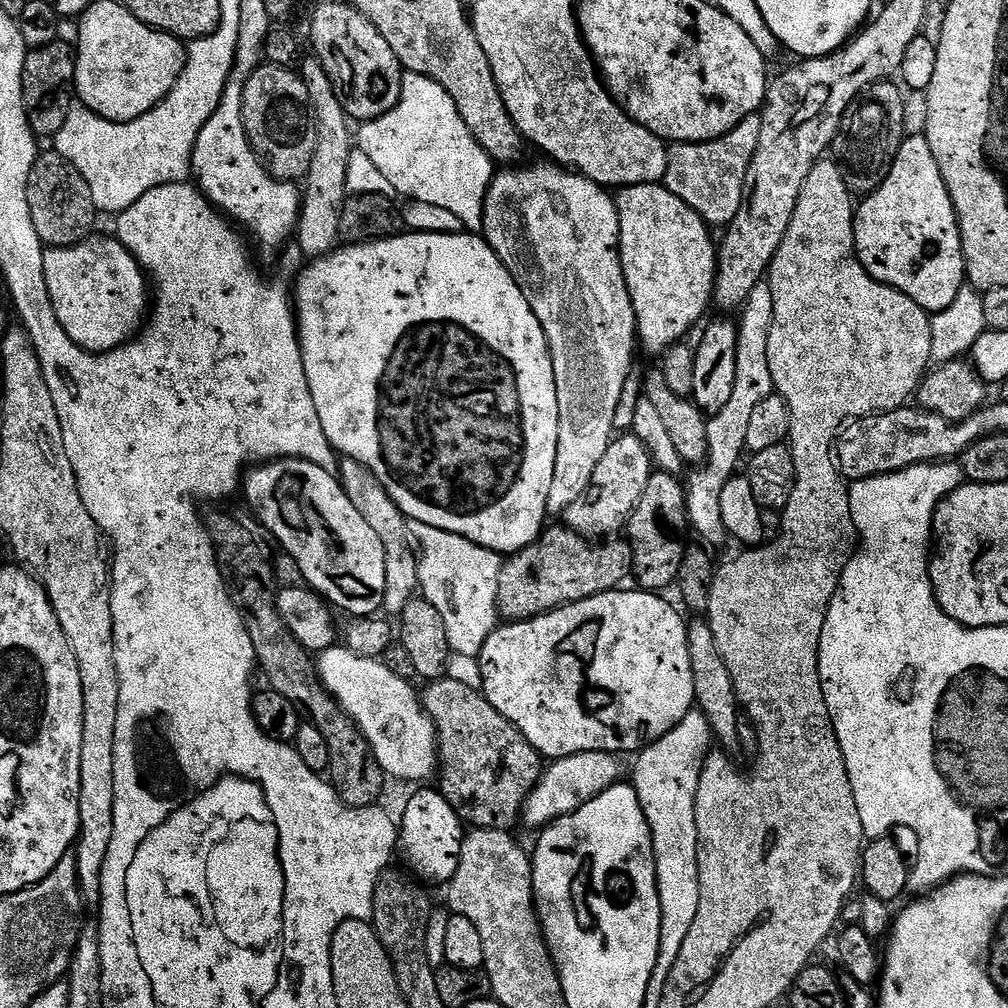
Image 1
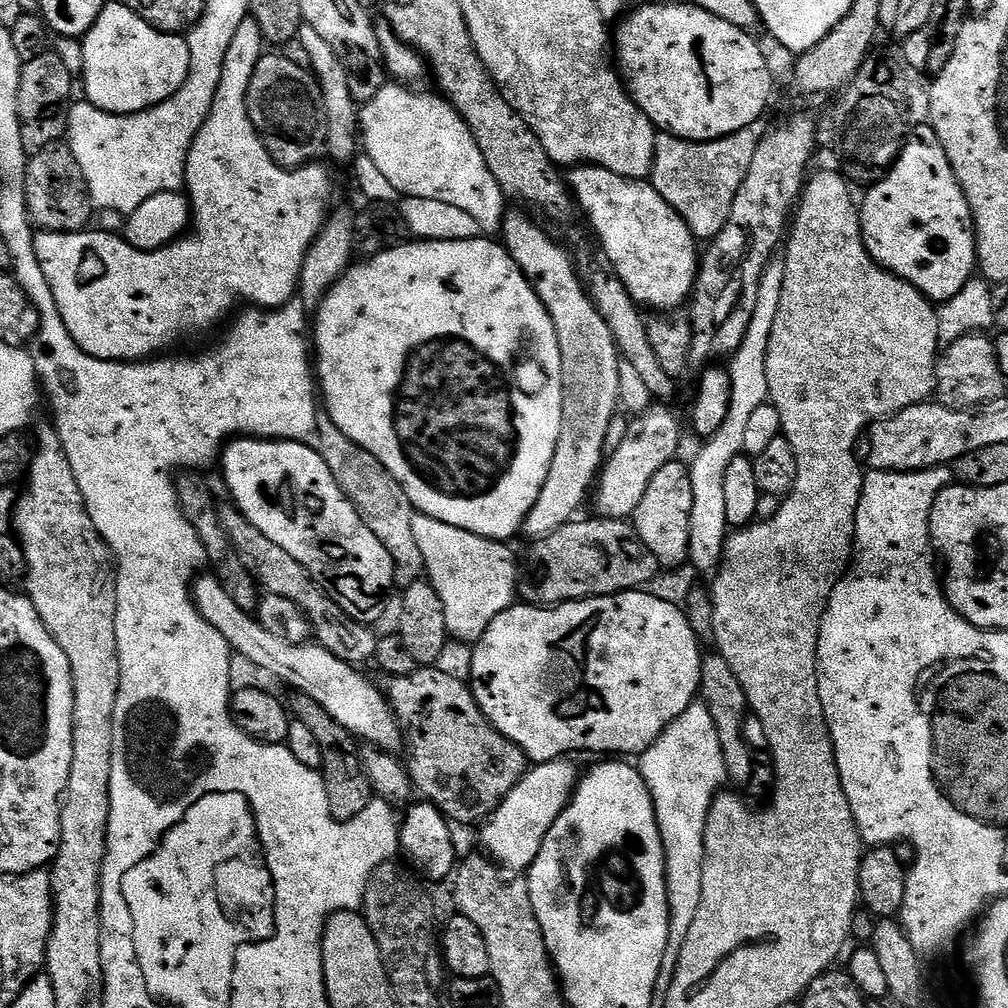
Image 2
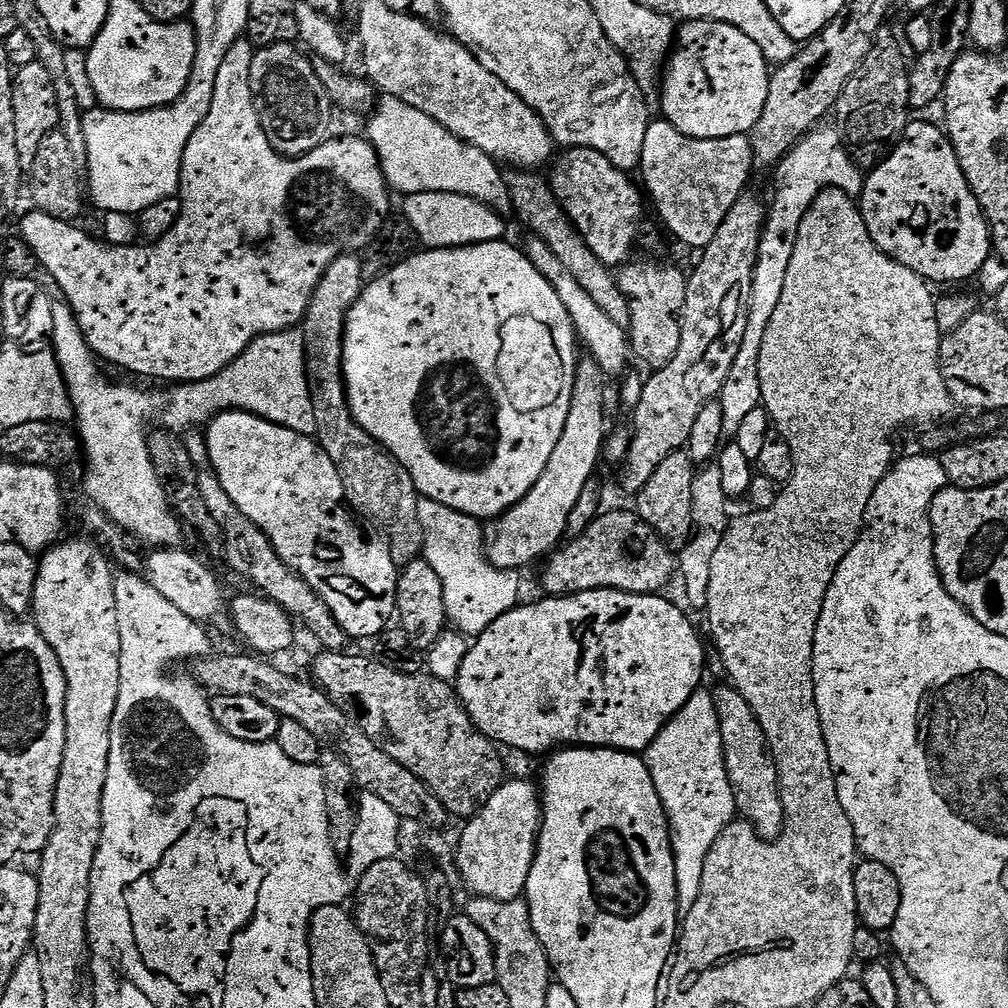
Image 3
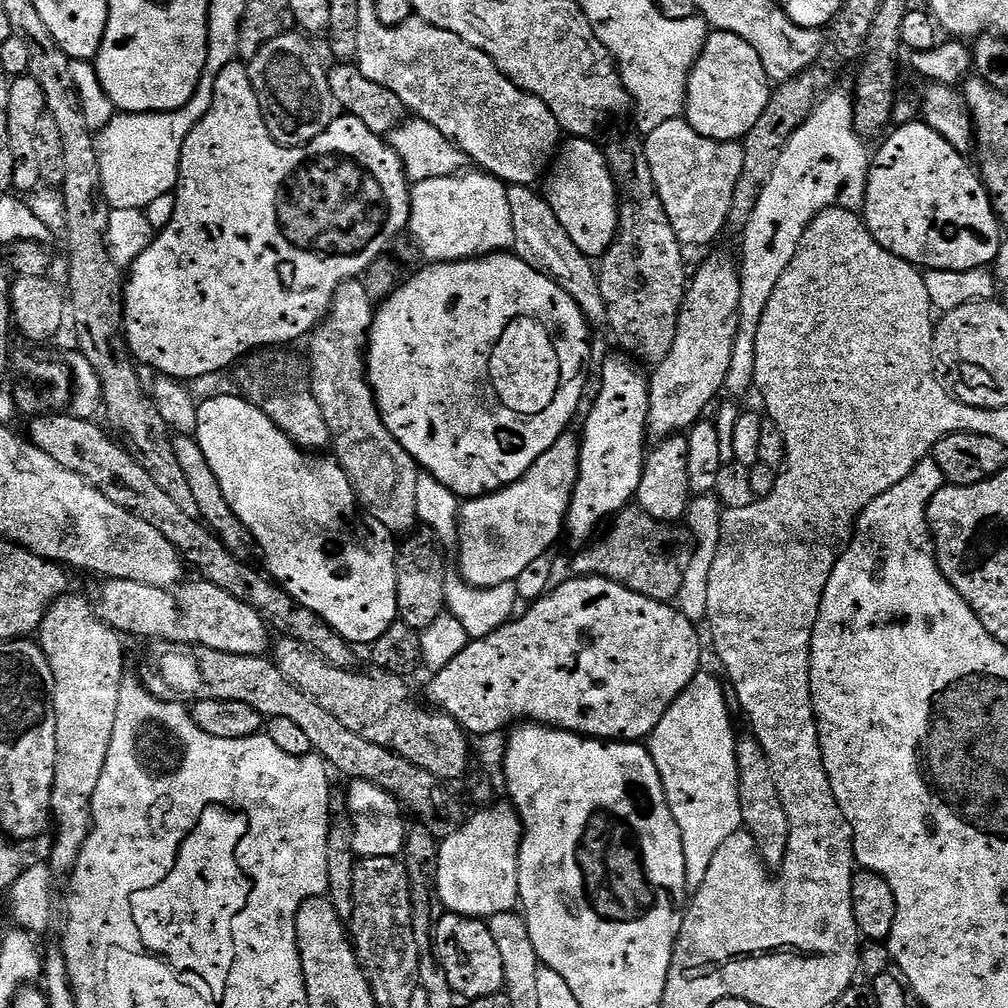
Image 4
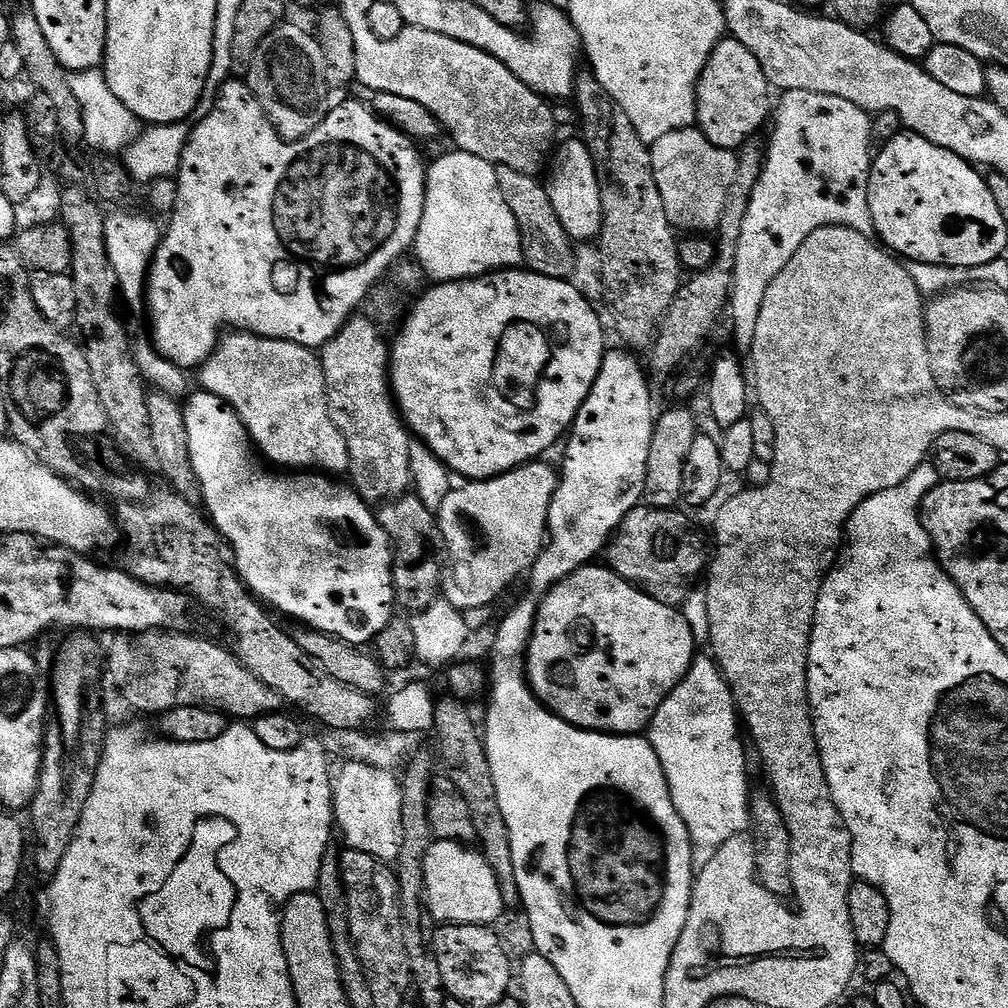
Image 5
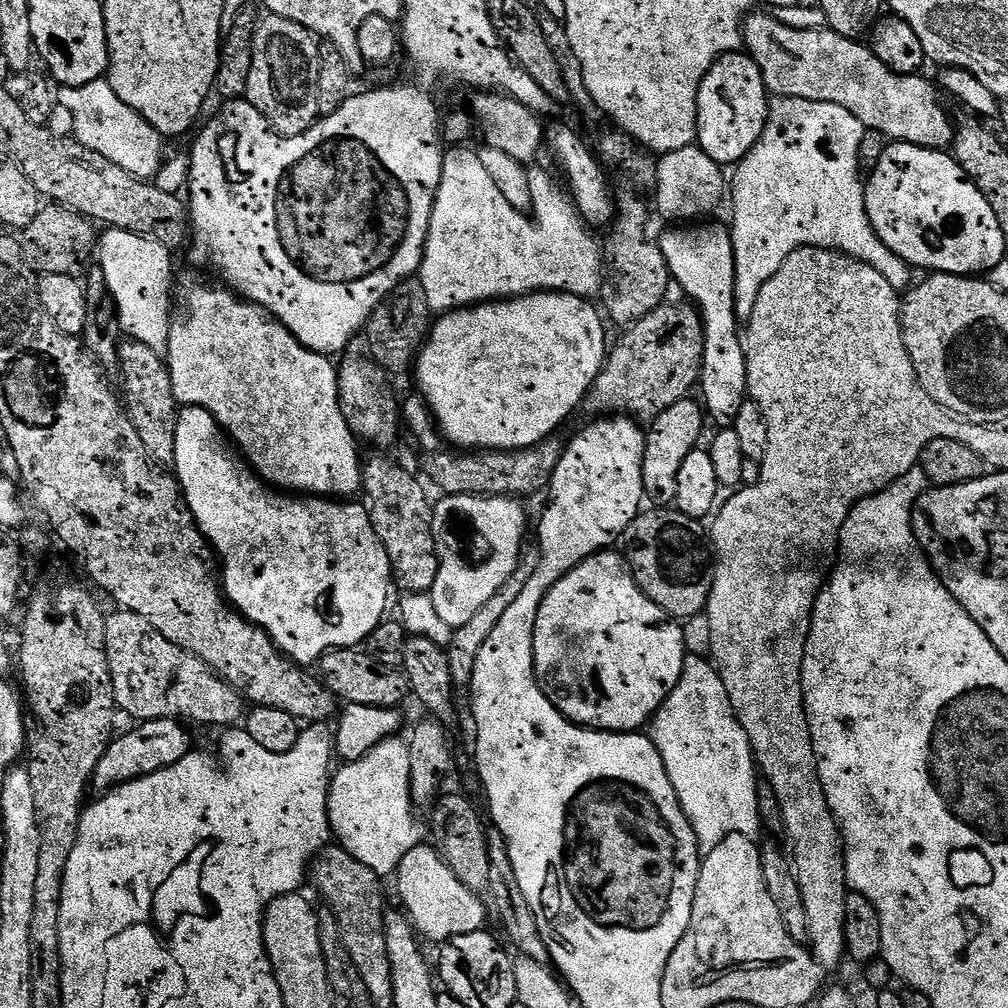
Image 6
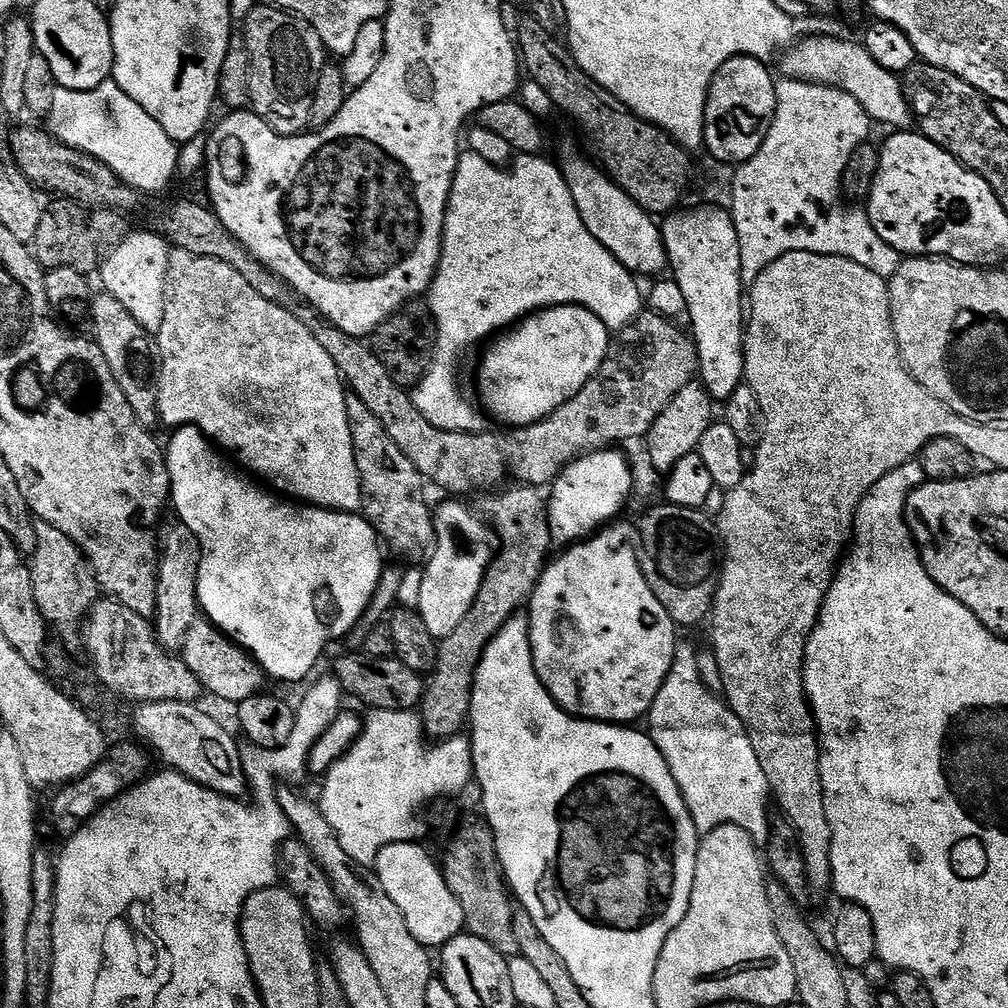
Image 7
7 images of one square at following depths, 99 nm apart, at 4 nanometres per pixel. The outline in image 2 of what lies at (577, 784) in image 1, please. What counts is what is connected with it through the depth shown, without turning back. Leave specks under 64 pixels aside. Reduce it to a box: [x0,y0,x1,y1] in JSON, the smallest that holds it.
[479,758,578,873]

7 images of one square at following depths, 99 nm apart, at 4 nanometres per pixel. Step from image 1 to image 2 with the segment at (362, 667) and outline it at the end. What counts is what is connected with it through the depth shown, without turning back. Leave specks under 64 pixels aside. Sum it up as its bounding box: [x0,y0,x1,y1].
[190,575,402,753]

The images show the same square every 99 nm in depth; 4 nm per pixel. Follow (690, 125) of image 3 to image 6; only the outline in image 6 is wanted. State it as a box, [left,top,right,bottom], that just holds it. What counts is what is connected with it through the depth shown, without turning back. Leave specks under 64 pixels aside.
[696,50,770,166]

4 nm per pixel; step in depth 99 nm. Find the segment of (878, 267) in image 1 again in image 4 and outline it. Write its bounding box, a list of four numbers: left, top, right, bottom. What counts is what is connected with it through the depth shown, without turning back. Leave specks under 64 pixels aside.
[862,122,1002,270]

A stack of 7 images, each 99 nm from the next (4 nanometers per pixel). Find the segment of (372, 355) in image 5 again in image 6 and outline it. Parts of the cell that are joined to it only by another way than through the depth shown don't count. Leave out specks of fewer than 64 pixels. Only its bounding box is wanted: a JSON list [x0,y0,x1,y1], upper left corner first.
[338,355,402,444]

